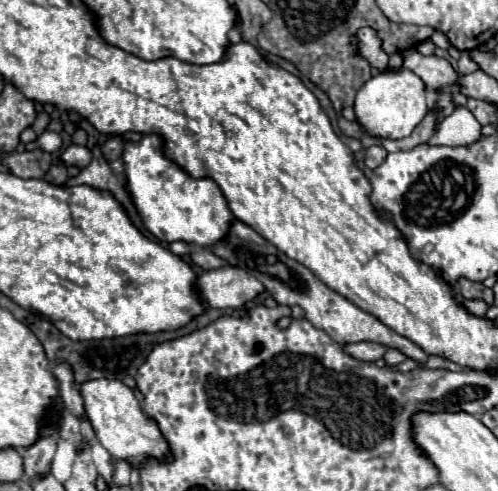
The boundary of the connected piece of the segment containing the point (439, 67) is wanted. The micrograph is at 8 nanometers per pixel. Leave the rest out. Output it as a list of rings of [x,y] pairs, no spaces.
[[[415,49],[405,51],[403,55],[405,55],[403,67],[411,69],[415,75],[419,75],[429,91],[439,91],[441,87],[457,81],[457,73],[451,69],[451,65],[437,55],[423,57]]]

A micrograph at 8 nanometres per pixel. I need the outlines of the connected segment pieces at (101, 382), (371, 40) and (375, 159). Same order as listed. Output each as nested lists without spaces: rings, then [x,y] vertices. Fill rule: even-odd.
[[[91,379],[81,383],[79,391],[83,395],[87,419],[91,421],[99,443],[115,459],[125,459],[133,467],[137,467],[137,463],[145,461],[147,457],[161,459],[167,455],[167,441],[163,439],[157,425],[143,413],[137,397],[125,383],[121,383],[119,379]]]
[[[365,27],[365,29],[359,29],[359,51],[361,55],[373,65],[377,67],[379,71],[387,71],[387,53],[381,51],[381,41],[377,39],[375,31]]]
[[[373,145],[373,147],[369,147],[367,153],[365,153],[365,165],[367,165],[369,169],[375,169],[377,165],[381,165],[381,161],[383,161],[385,157],[387,157],[385,147],[381,147],[381,145]]]

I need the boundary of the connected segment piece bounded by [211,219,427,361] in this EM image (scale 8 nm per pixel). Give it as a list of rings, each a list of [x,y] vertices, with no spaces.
[[[235,219],[231,223],[231,227],[229,227],[229,233],[223,239],[219,239],[211,247],[211,251],[217,257],[225,259],[231,267],[241,267],[243,271],[247,271],[249,275],[259,279],[263,283],[263,287],[267,289],[267,293],[279,305],[289,305],[289,307],[299,305],[305,311],[307,321],[311,321],[317,329],[323,329],[333,341],[337,341],[341,345],[343,343],[359,343],[359,341],[375,341],[375,343],[395,347],[395,349],[403,351],[407,357],[411,357],[415,361],[427,361],[427,353],[421,347],[417,347],[413,341],[405,339],[403,335],[397,335],[391,327],[381,323],[377,317],[369,315],[367,311],[359,309],[355,303],[351,303],[349,299],[345,299],[337,291],[329,289],[307,267],[303,267],[301,263],[289,259],[283,251],[273,247],[259,233],[255,233],[249,225]]]

